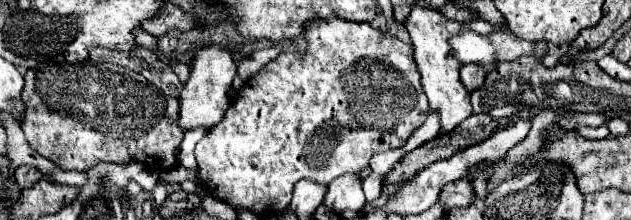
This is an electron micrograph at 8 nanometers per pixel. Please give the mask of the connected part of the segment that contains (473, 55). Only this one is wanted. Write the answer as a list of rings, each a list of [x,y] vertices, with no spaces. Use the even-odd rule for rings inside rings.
[[[464,28],[456,36],[450,38],[450,54],[460,64],[482,66],[486,74],[494,72],[498,64],[498,54],[488,34],[478,34],[470,28]]]

